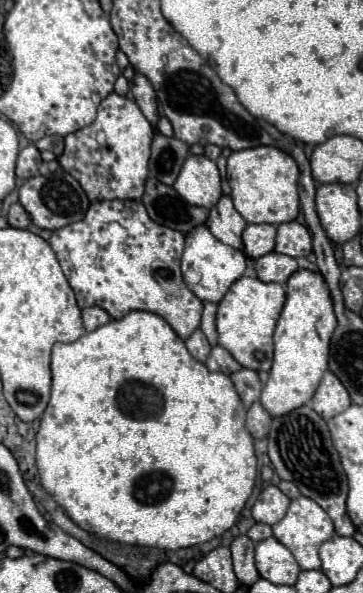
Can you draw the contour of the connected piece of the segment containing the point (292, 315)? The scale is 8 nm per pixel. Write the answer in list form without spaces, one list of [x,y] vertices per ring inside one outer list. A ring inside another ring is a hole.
[[[302,269],[296,271],[286,283],[286,303],[274,331],[274,363],[270,377],[262,389],[260,403],[272,417],[280,417],[308,403],[328,369],[330,337],[336,329],[332,297],[320,273]]]

